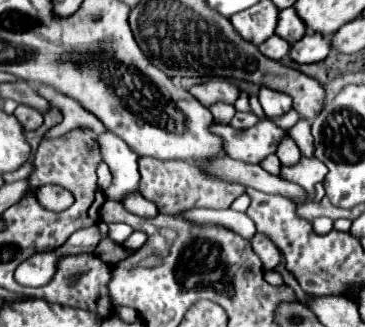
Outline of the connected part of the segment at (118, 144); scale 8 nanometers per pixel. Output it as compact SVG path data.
M103 132L99 136L99 144L103 150L103 162L109 166L113 174L113 184L105 190L105 196L111 200L121 200L123 194L133 192L139 188L139 170L137 160L139 156L113 132Z

